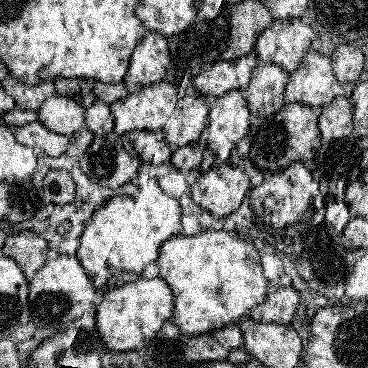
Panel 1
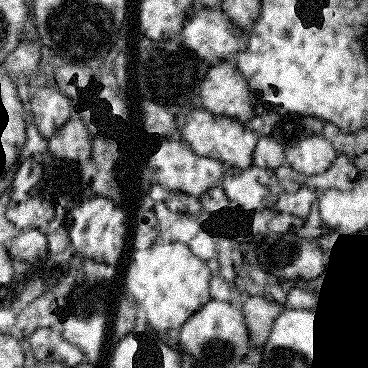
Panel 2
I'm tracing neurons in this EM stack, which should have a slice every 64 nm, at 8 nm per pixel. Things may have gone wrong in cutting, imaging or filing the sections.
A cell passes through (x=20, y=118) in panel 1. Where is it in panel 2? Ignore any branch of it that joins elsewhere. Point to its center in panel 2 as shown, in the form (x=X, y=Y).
(x=366, y=162)

